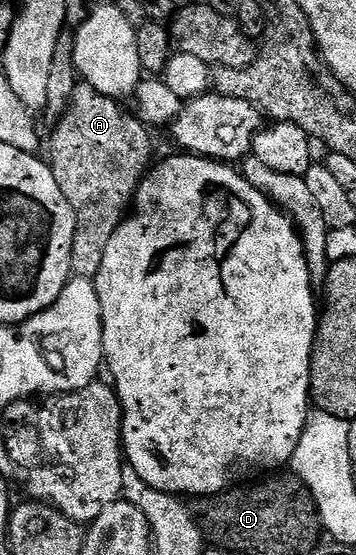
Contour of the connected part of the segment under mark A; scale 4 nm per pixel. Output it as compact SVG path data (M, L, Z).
M81 82L72 95L72 100L66 109L66 113L59 116L57 123L60 124L53 129L52 144L48 147L49 153L52 154L50 166L54 173L54 181L58 181L58 189L62 189L66 201L70 201L70 209L74 209L74 213L76 214L74 245L72 246L72 274L82 279L95 280L98 269L102 269L102 261L106 254L106 244L110 242L110 237L114 237L114 229L118 229L118 225L123 223L129 214L130 208L133 206L136 198L136 190L139 189L140 182L144 180L144 176L148 174L154 163L154 158L152 159L152 139L148 136L149 128L141 123L135 114L129 113L129 115L127 115L120 106L121 104L117 102L117 100L106 97L102 93L98 93L88 83Z

